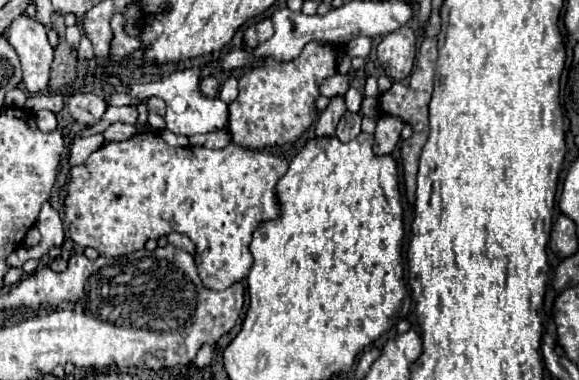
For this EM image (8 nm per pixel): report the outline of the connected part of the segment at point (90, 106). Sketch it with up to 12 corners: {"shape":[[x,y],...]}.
{"shape":[[95,94],[69,96],[67,108],[79,124],[91,126],[107,102]]}

